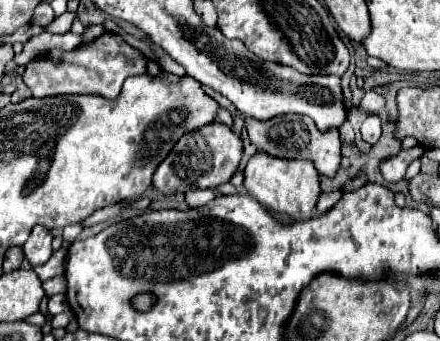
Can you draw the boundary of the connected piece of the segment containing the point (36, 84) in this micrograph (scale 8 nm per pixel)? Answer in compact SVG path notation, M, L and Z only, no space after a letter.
M103 32L99 38L91 42L91 46L79 46L77 50L65 52L59 56L59 60L45 56L29 62L23 72L23 82L33 92L35 98L61 94L97 94L113 100L121 94L125 78L139 76L145 72L147 60L137 48L125 42L125 38L117 32Z

